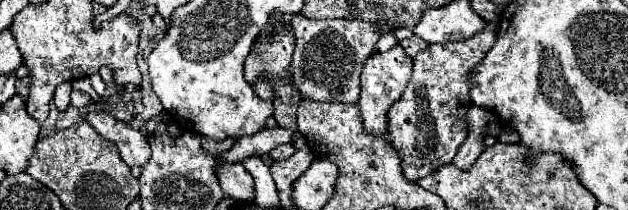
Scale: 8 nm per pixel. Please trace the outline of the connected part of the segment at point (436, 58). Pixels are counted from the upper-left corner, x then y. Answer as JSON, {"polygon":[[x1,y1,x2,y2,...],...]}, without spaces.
{"polygon":[[488,23,480,33,466,41,428,45,412,57,414,71,402,97,388,109,388,137,402,159,402,171,408,181,430,175,440,165,454,159,466,139,466,113,472,107,468,75,480,65,488,49,496,43,498,25]]}

